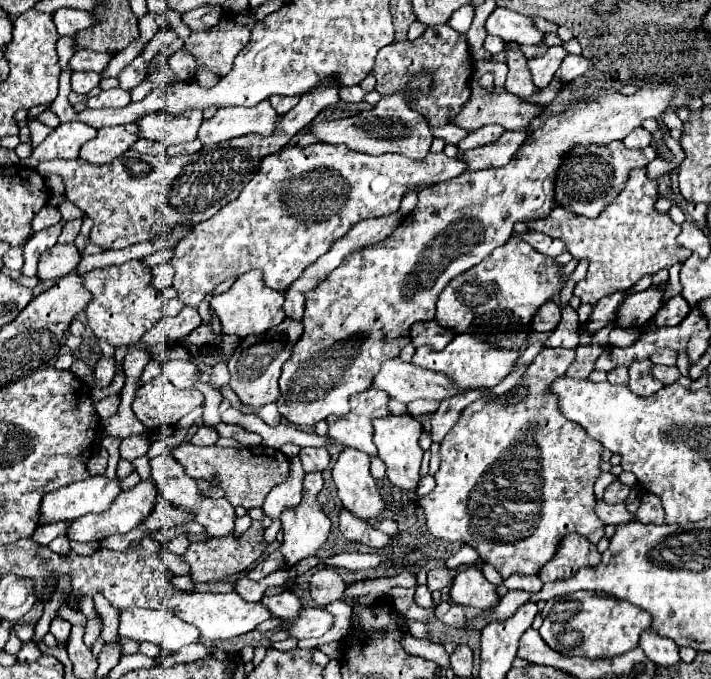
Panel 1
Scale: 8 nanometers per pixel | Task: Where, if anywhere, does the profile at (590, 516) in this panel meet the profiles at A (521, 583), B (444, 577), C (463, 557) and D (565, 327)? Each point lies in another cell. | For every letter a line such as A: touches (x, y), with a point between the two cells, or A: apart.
A: touches (520, 574)
B: apart
C: touches (474, 549)
D: touches (559, 347)

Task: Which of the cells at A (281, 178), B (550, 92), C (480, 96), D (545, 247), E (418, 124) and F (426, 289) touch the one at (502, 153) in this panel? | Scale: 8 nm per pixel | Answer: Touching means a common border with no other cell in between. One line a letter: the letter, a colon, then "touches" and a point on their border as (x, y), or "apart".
A: touches (465, 161)
B: apart
C: touches (517, 128)
D: apart
E: apart
F: touches (508, 161)

